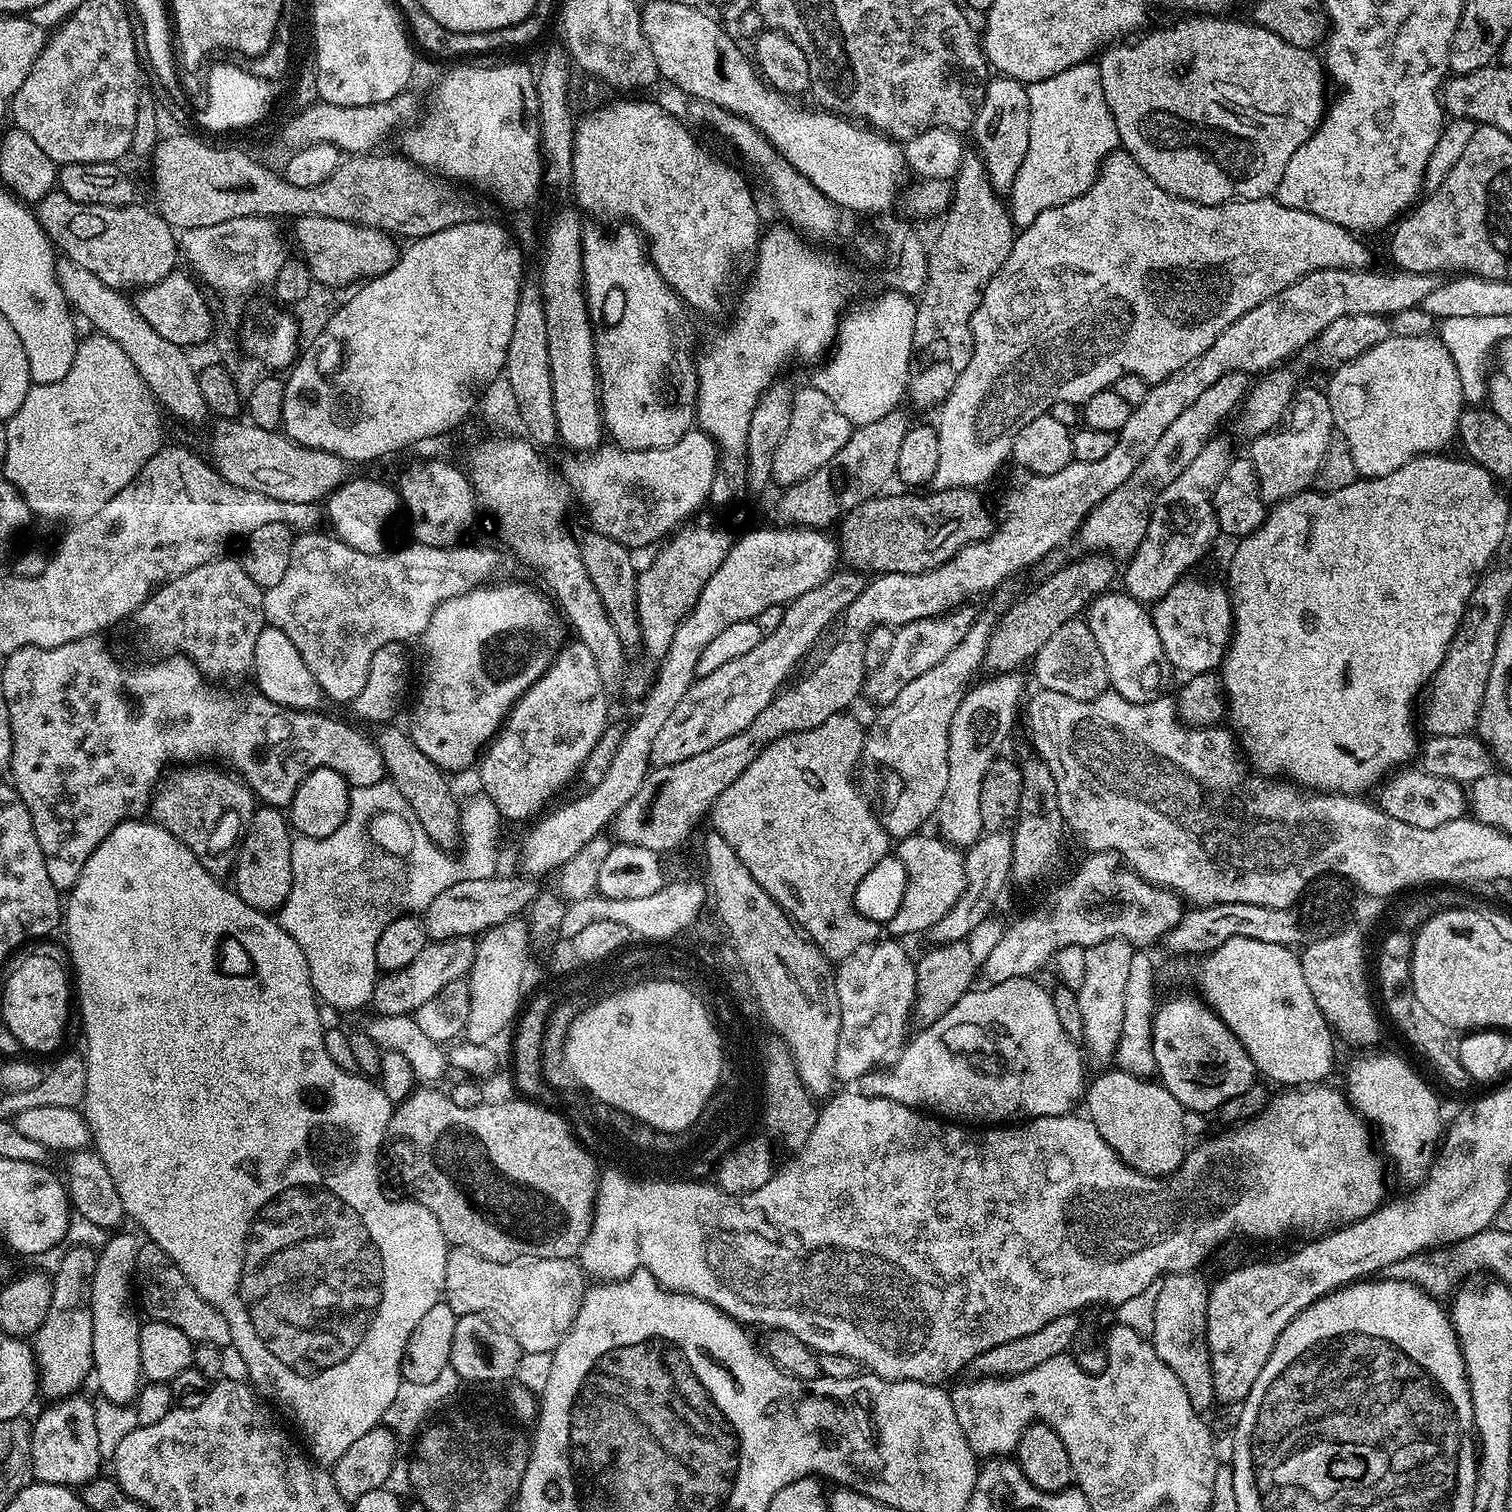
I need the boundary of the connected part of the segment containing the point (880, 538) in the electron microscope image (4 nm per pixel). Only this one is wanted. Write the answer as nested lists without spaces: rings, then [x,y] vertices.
[[[942,488],[939,490],[928,490],[925,496],[919,496],[919,491],[904,490],[901,496],[888,496],[889,494],[881,494],[872,496],[866,502],[862,502],[862,506],[854,506],[854,510],[850,510],[839,521],[838,529],[840,528],[840,536],[838,535],[838,552],[842,557],[845,565],[851,566],[856,570],[863,570],[868,574],[883,574],[885,572],[897,572],[898,574],[922,574],[934,570],[938,566],[942,566],[946,562],[950,562],[950,558],[954,558],[966,546],[970,546],[979,540],[985,540],[994,531],[994,516],[988,513],[988,508],[984,505],[984,500],[979,495],[981,494],[975,488]]]

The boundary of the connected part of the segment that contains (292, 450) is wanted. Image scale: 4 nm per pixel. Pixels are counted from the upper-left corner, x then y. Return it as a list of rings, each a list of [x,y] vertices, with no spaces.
[[[220,422],[212,432],[212,456],[220,477],[239,488],[264,492],[282,502],[315,504],[327,501],[339,484],[349,479],[349,461],[326,450],[314,450],[295,444],[283,431],[262,430],[251,422]]]

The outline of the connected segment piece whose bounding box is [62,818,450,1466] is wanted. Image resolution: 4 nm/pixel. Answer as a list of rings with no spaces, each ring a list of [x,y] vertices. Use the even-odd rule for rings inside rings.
[[[140,818],[123,820],[118,826],[114,826],[112,833],[92,851],[83,870],[80,871],[80,877],[76,879],[76,885],[70,889],[69,896],[72,897],[69,900],[67,897],[66,911],[62,916],[62,932],[68,935],[68,952],[72,955],[71,967],[74,969],[74,988],[78,993],[78,1000],[80,996],[80,1016],[84,1019],[84,1036],[88,1039],[88,1045],[82,1048],[86,1070],[86,1088],[82,1103],[84,1120],[88,1124],[94,1151],[109,1168],[110,1177],[117,1186],[127,1219],[129,1221],[132,1219],[148,1235],[145,1237],[161,1248],[172,1259],[174,1266],[178,1266],[178,1270],[182,1270],[186,1282],[190,1282],[190,1286],[194,1286],[194,1290],[198,1290],[198,1294],[202,1294],[202,1298],[210,1302],[210,1306],[217,1308],[222,1318],[226,1318],[232,1335],[231,1347],[236,1348],[238,1354],[242,1354],[242,1359],[248,1366],[248,1380],[251,1387],[255,1388],[261,1397],[271,1401],[277,1409],[280,1407],[282,1411],[288,1412],[289,1418],[300,1427],[301,1434],[308,1439],[308,1444],[312,1447],[311,1459],[321,1465],[331,1466],[338,1458],[342,1458],[342,1454],[346,1454],[346,1450],[350,1450],[353,1442],[358,1442],[358,1438],[366,1434],[366,1430],[377,1427],[383,1421],[387,1408],[394,1401],[394,1394],[397,1393],[401,1382],[400,1363],[402,1354],[406,1350],[406,1341],[410,1338],[410,1330],[418,1326],[418,1322],[426,1315],[426,1310],[430,1310],[430,1306],[441,1303],[450,1245],[444,1236],[442,1226],[438,1226],[438,1218],[434,1218],[434,1214],[430,1214],[426,1206],[417,1204],[411,1198],[391,1200],[380,1189],[380,1147],[383,1144],[385,1147],[386,1144],[386,1133],[394,1111],[394,1101],[386,1098],[386,1094],[375,1079],[356,1072],[347,1072],[334,1066],[334,1062],[330,1062],[330,1054],[326,1054],[324,1045],[326,1028],[325,1025],[320,1025],[321,1005],[318,1003],[316,991],[312,989],[308,963],[298,942],[294,942],[294,938],[290,938],[290,934],[286,934],[282,925],[269,913],[254,910],[254,906],[246,906],[246,902],[242,902],[242,898],[235,890],[229,885],[227,888],[224,882],[210,875],[202,866],[202,862],[198,862],[195,854],[185,844],[178,842],[178,838],[174,838],[174,834],[170,834],[162,826],[151,822],[143,824],[144,822]],[[307,1088],[321,1088],[328,1095],[328,1101],[321,1108],[311,1108],[306,1101],[300,1100],[300,1095]]]

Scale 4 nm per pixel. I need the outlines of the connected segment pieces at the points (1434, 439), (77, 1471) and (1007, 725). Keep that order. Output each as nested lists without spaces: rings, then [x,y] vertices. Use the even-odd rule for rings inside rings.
[[[1395,334],[1381,344],[1374,346],[1372,349],[1366,350],[1360,357],[1356,357],[1348,363],[1339,365],[1335,369],[1336,372],[1332,376],[1332,381],[1326,387],[1326,395],[1330,402],[1330,410],[1332,411],[1332,419],[1334,428],[1339,435],[1348,439],[1348,444],[1353,450],[1360,448],[1368,448],[1368,476],[1385,476],[1394,470],[1398,470],[1406,462],[1410,462],[1413,458],[1421,454],[1440,454],[1445,451],[1444,448],[1448,443],[1455,441],[1458,436],[1458,422],[1460,414],[1466,407],[1466,401],[1463,396],[1462,382],[1459,381],[1458,369],[1454,364],[1453,358],[1450,356],[1450,350],[1443,345],[1443,342],[1435,335],[1419,336],[1418,338],[1406,338]]]
[[[81,1394],[66,1396],[62,1400],[49,1403],[48,1409],[37,1418],[36,1424],[31,1425],[32,1430],[32,1474],[41,1484],[60,1484],[64,1488],[73,1490],[90,1483],[101,1475],[102,1457],[98,1448],[98,1433],[95,1429],[96,1404],[88,1401]]]
[[[1019,671],[997,672],[989,675],[989,680],[984,680],[981,684],[973,683],[967,689],[961,705],[954,713],[953,721],[950,722],[949,778],[946,792],[936,808],[934,823],[940,827],[939,835],[961,850],[968,849],[985,833],[982,818],[982,782],[990,766],[998,758],[999,752],[996,751],[1000,748],[1000,740],[1011,734],[1012,727],[1016,724],[1016,716],[1018,720],[1022,697],[1025,695],[1024,680],[1020,675]]]

